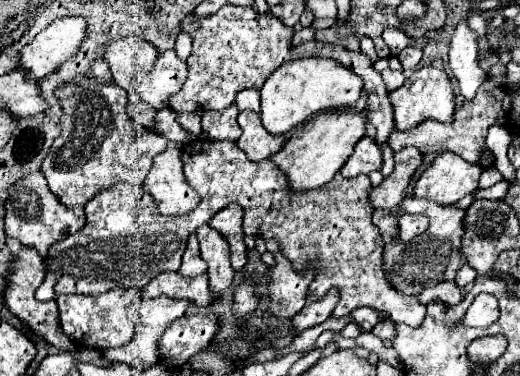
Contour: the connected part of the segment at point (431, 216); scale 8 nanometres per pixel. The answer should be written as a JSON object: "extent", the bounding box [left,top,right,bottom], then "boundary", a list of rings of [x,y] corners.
{"extent":[372,196,466,296],"boundary":[[[406,196],[400,204],[400,210],[406,214],[424,214],[430,220],[430,226],[424,234],[416,236],[410,242],[400,242],[396,240],[398,236],[398,214],[384,210],[384,208],[374,208],[372,222],[380,228],[380,234],[384,238],[384,254],[382,254],[382,270],[386,274],[386,280],[392,284],[392,288],[404,296],[416,296],[420,294],[426,286],[436,286],[442,280],[456,280],[458,270],[466,264],[464,256],[458,256],[458,246],[460,238],[464,234],[462,218],[464,210],[456,206],[440,206],[430,200],[418,200]]]}

